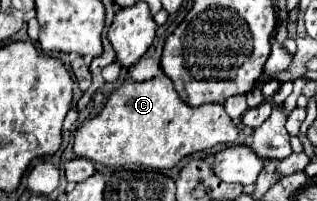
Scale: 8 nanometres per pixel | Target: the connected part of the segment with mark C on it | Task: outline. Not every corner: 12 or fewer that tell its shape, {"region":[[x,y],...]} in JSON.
{"region":[[167,75],[131,81],[75,131],[107,167],[163,171],[235,141],[223,105],[191,107]]}

